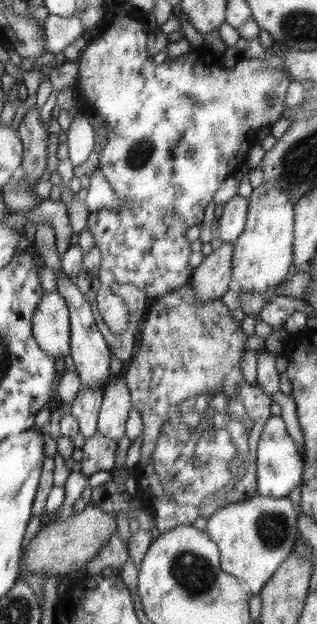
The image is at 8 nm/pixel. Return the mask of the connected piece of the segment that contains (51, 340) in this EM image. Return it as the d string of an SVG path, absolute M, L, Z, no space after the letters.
M57 290L45 291L32 320L34 338L52 356L65 358L71 352L70 306Z

